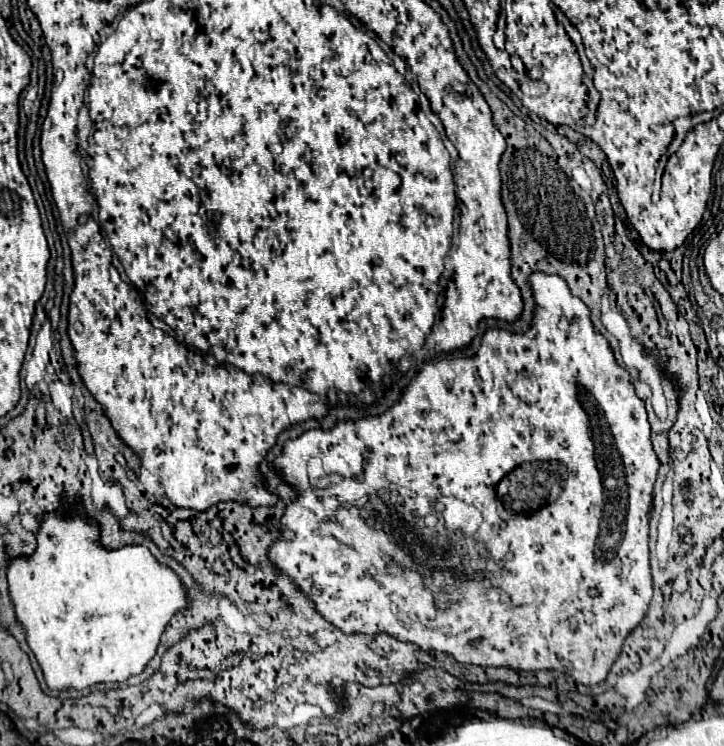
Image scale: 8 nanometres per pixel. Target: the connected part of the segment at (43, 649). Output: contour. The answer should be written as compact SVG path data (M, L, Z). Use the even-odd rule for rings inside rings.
M74 510L72 518L60 518L58 514L44 514L40 528L38 528L36 554L32 554L30 558L14 558L12 564L8 566L8 586L10 586L10 598L16 606L16 616L22 622L22 626L26 628L28 646L34 652L36 660L40 662L40 666L44 670L46 684L50 690L66 690L66 688L82 690L82 688L88 688L88 686L98 684L98 682L124 682L132 674L140 674L144 670L144 666L148 664L148 660L156 654L156 646L158 646L158 638L162 634L162 628L170 622L170 618L176 614L176 610L188 606L186 592L184 592L184 586L180 584L178 576L170 568L160 566L148 548L126 546L120 550L106 550L96 540L98 540L98 526L92 524L82 512Z

